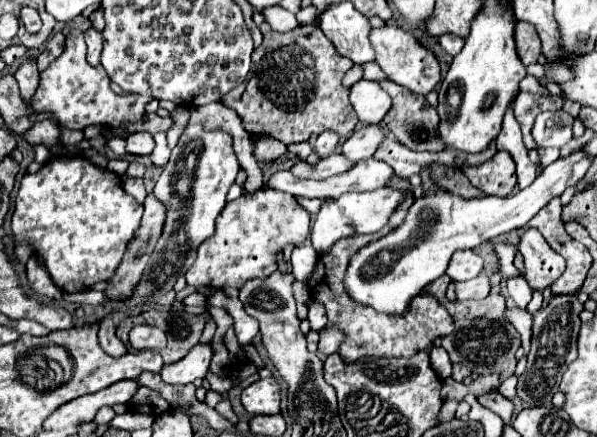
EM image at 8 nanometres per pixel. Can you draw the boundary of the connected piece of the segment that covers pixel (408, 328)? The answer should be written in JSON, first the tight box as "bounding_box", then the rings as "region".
{"bounding_box":[308,175,454,363],"region":[[[394,175],[388,181],[388,187],[392,189],[402,189],[406,193],[406,197],[400,201],[400,205],[396,207],[394,215],[390,217],[388,225],[382,227],[380,231],[372,233],[372,235],[352,235],[352,237],[344,237],[340,241],[336,241],[332,245],[332,249],[328,249],[326,253],[322,253],[318,257],[318,263],[314,267],[312,277],[308,279],[308,291],[312,295],[314,301],[318,301],[320,305],[324,305],[326,309],[326,317],[328,317],[328,325],[340,329],[344,333],[344,341],[338,349],[340,357],[344,363],[354,363],[362,357],[412,357],[420,351],[430,353],[430,349],[434,347],[434,341],[438,337],[450,335],[454,331],[454,321],[450,317],[450,313],[436,301],[436,297],[432,297],[430,293],[420,293],[416,295],[410,305],[406,307],[404,313],[388,313],[388,315],[380,315],[378,311],[374,311],[368,305],[360,305],[354,299],[350,299],[346,287],[344,287],[344,275],[350,263],[350,257],[360,251],[362,247],[366,247],[368,243],[384,237],[386,233],[390,233],[390,229],[394,229],[396,225],[400,225],[406,217],[406,211],[410,209],[414,197],[412,197],[412,185],[408,179],[402,179],[398,175]]]}

